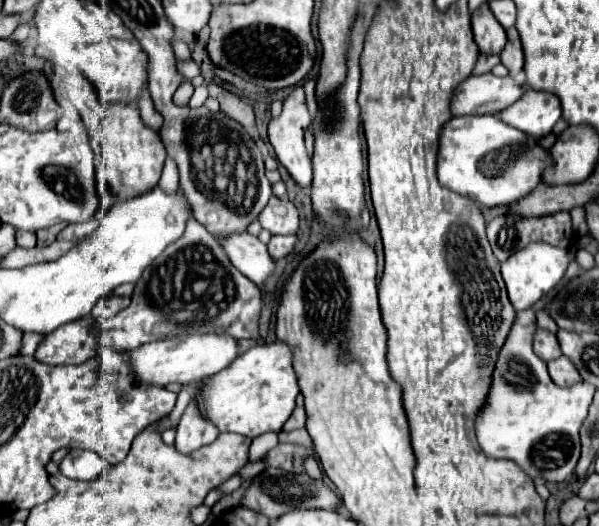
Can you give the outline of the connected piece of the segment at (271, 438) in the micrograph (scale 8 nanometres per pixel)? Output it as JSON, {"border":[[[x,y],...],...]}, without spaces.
{"border":[[[268,432],[253,439],[250,445],[250,461],[262,459],[267,452],[279,443],[280,432]]]}

